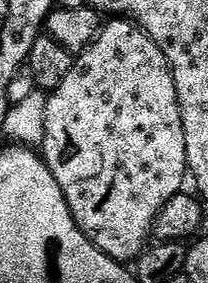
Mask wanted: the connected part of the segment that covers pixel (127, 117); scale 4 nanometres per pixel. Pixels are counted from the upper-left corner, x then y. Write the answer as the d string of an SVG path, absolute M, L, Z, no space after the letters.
M116 16L105 21L100 27L99 34L92 41L92 45L73 61L70 72L66 72L66 80L62 80L62 84L58 84L58 88L48 94L42 157L44 163L50 168L54 180L58 180L58 188L62 188L62 196L66 196L66 204L70 208L74 220L80 225L80 231L102 253L110 256L116 262L135 263L149 245L152 226L156 223L158 212L162 212L162 208L166 208L166 204L175 194L179 194L185 189L184 181L187 183L190 178L188 157L186 156L186 132L182 128L182 112L178 104L178 92L174 84L172 69L168 67L166 56L158 48L158 44L154 44L154 40L150 40L150 36L135 22L123 16Z

